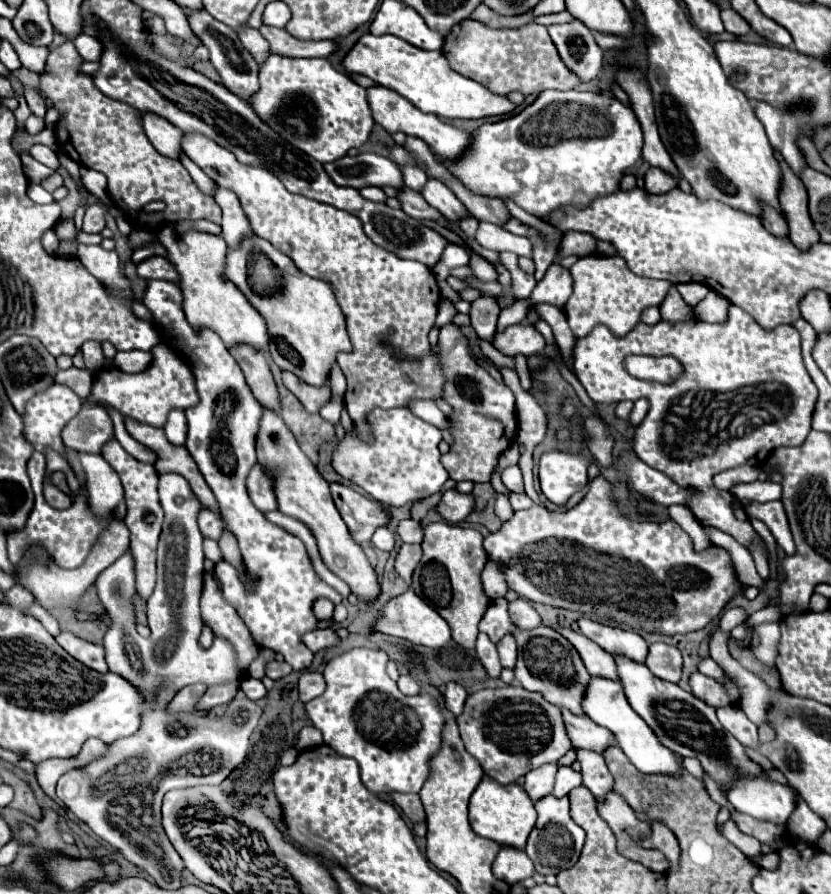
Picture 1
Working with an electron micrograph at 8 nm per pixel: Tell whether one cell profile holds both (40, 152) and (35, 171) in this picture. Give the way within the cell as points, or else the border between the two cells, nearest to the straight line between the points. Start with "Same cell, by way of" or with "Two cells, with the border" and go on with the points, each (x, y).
Two cells, with the border (29, 153), (32, 155), (32, 158), (35, 158), (44, 166), (47, 166), (49, 169), (55, 171)

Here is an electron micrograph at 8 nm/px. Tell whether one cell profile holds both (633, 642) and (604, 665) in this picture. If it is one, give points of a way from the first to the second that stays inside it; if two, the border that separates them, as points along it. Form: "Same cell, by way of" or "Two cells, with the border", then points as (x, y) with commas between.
Two cells, with the border (579, 631), (586, 638), (598, 644), (607, 653), (615, 655)

